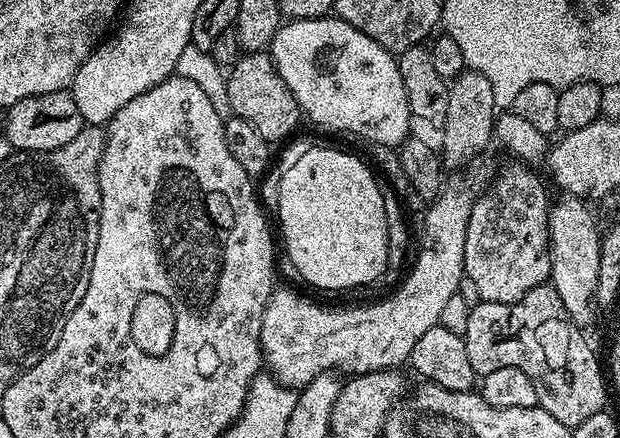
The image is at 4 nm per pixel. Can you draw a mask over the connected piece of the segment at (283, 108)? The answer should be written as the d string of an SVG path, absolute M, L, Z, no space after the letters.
M266 51L248 52L240 55L234 65L226 73L229 101L233 113L249 122L253 130L261 134L269 142L283 140L301 121L299 103L293 98L289 86L275 69L275 63Z

